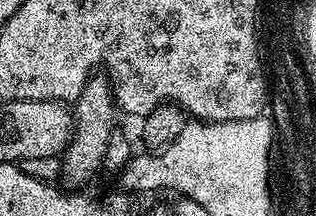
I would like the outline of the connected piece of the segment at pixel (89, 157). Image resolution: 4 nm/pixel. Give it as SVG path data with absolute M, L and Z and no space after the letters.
M103 72L93 74L75 100L71 111L72 136L60 163L60 179L64 187L75 190L83 187L81 185L87 183L96 173L99 174L103 167L107 143L115 127L115 113L117 114L110 77Z

